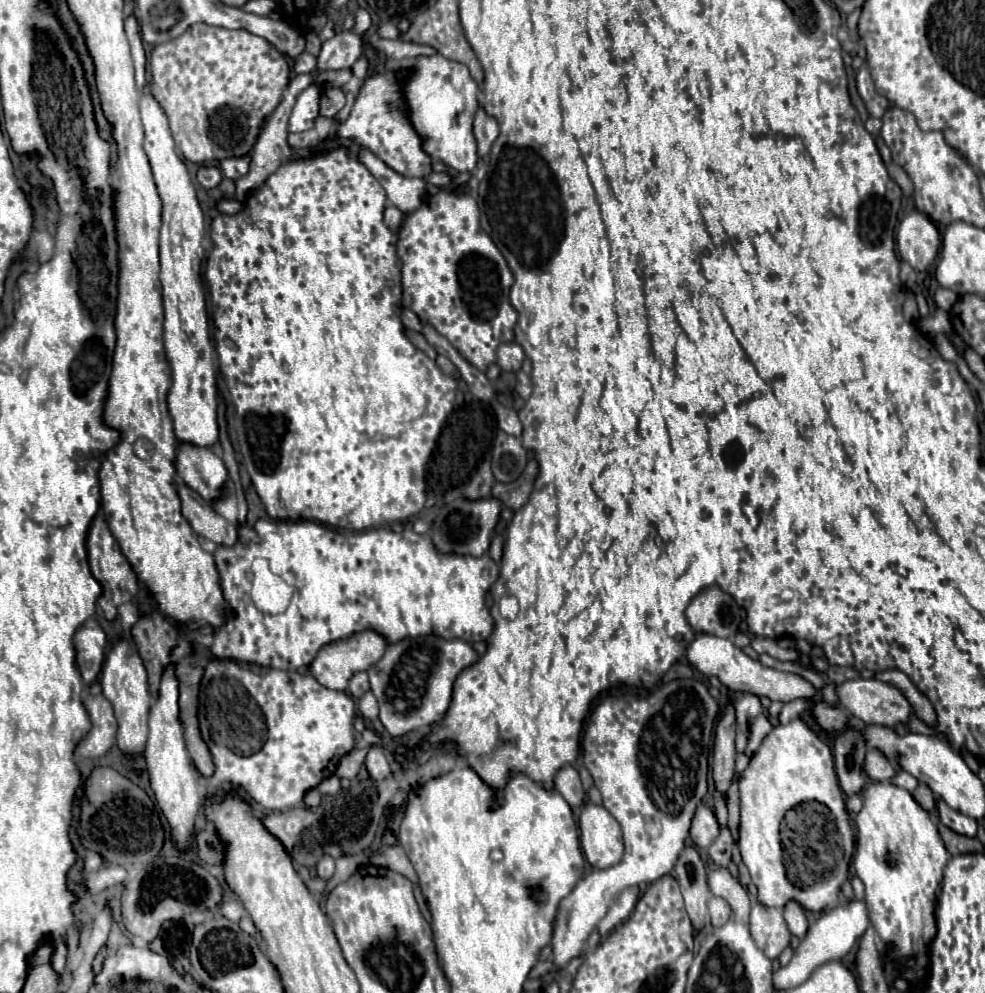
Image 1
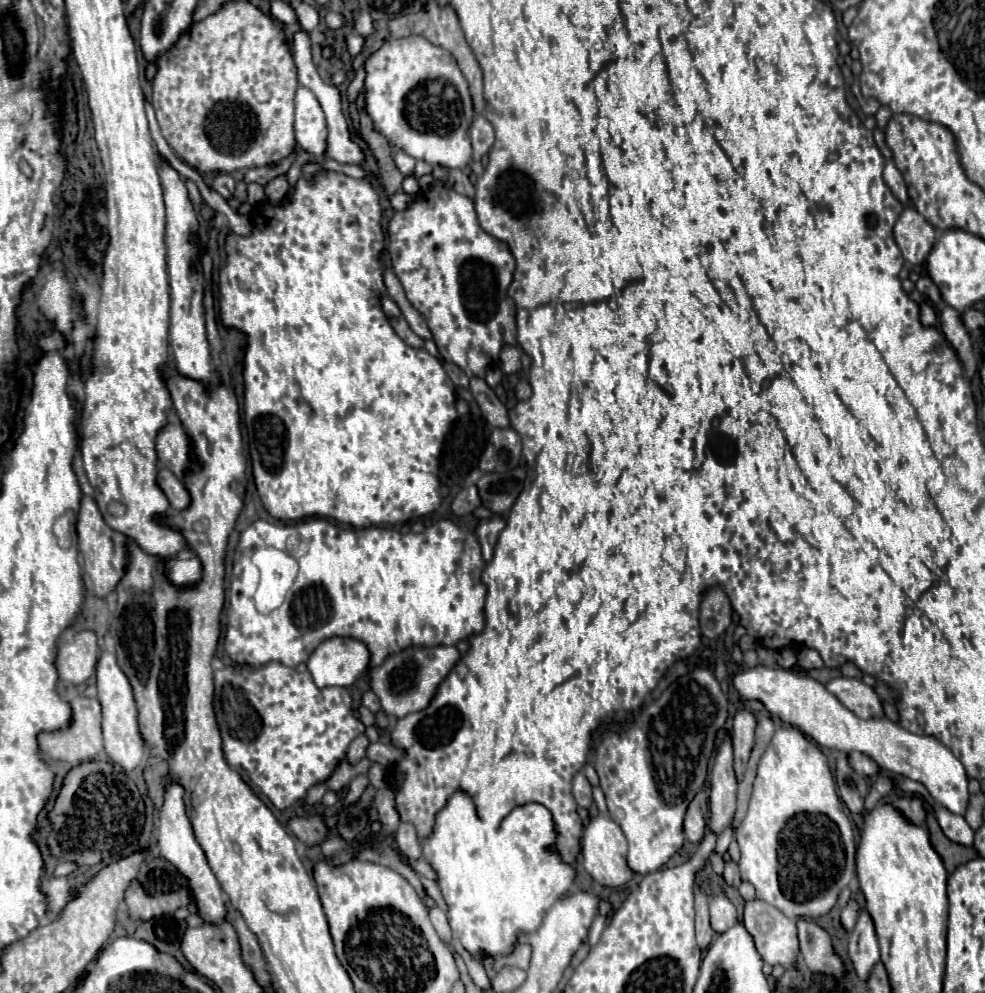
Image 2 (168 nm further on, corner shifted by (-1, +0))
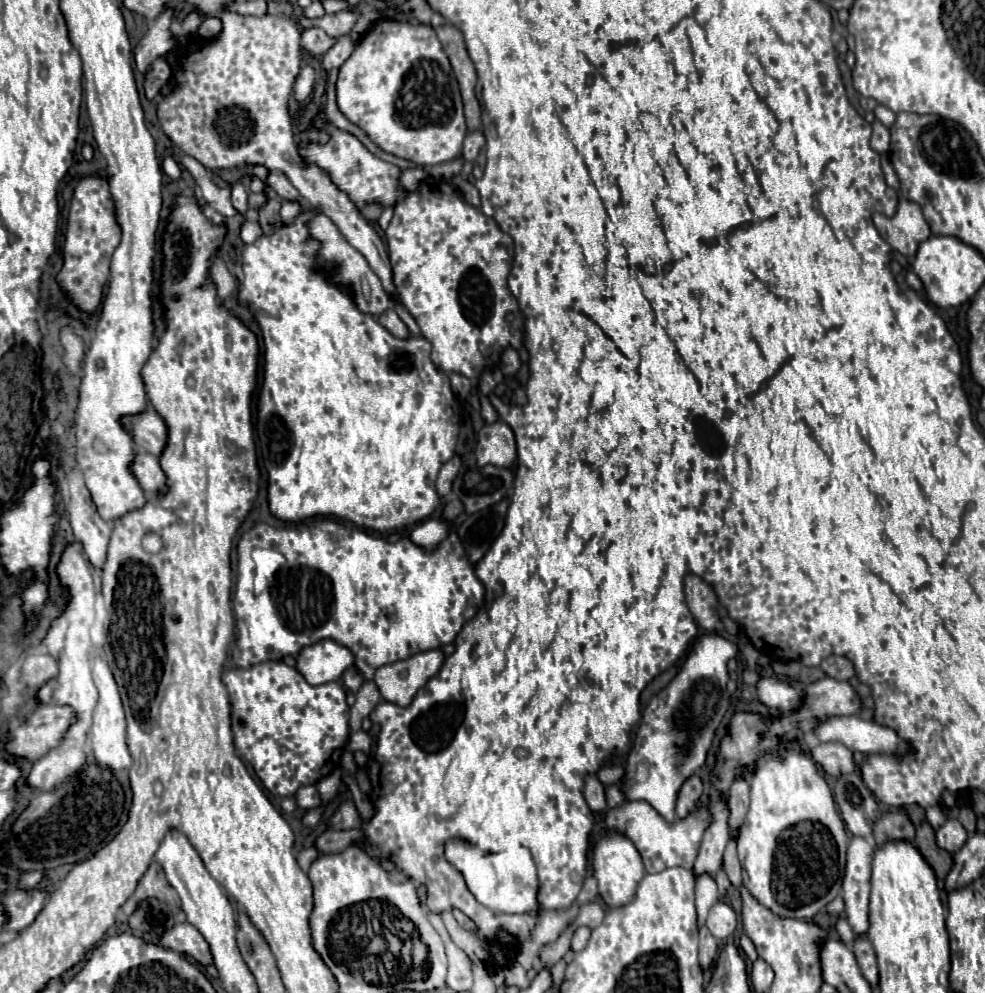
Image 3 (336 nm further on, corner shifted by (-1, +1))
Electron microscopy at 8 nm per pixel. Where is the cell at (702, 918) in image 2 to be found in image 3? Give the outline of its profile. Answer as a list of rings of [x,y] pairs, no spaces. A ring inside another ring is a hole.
[[[706,926],[700,928],[700,966],[706,970],[712,966],[714,958],[718,954],[718,940],[710,934]]]

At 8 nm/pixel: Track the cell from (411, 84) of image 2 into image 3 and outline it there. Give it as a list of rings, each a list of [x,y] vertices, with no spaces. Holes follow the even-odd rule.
[[[380,18],[372,30],[354,48],[352,56],[344,62],[336,82],[338,106],[346,118],[358,124],[384,152],[410,160],[418,166],[432,166],[452,162],[462,156],[462,142],[468,134],[460,88],[450,66],[448,56],[432,26],[412,26]]]

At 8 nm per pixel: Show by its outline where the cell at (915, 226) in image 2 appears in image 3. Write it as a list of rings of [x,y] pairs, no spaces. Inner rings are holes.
[[[900,200],[896,214],[880,224],[880,236],[894,250],[912,258],[920,242],[930,238],[930,226],[926,224],[922,210],[916,202]]]

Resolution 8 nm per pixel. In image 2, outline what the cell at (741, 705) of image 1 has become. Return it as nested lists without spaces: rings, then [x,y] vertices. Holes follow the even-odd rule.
[[[744,709],[734,717],[734,731],[732,731],[732,745],[734,745],[734,773],[738,783],[744,777],[744,767],[748,763],[752,743],[754,743],[754,727],[756,719],[754,715]]]

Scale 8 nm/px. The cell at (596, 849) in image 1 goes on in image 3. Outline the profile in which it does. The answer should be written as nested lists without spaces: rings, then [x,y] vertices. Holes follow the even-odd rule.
[[[606,832],[602,838],[596,840],[594,852],[592,852],[592,868],[594,868],[594,878],[598,880],[600,896],[612,908],[628,904],[634,898],[640,878],[644,876],[644,864],[640,854],[634,842],[622,832]]]

